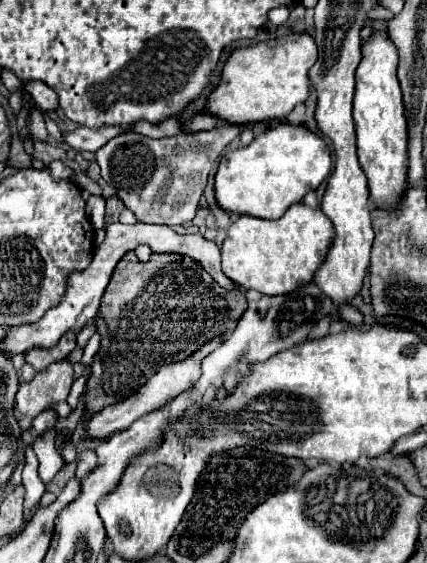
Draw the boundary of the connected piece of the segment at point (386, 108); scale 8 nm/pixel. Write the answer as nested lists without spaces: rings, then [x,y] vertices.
[[[373,34],[369,40],[365,40],[361,46],[361,54],[363,58],[357,68],[357,88],[355,88],[355,100],[353,100],[357,156],[359,156],[359,164],[369,182],[371,202],[375,206],[383,206],[389,210],[389,206],[395,208],[395,202],[401,200],[401,194],[405,192],[405,180],[407,180],[407,122],[403,116],[401,88],[397,80],[399,56],[397,56],[395,44],[389,40],[387,34]]]

